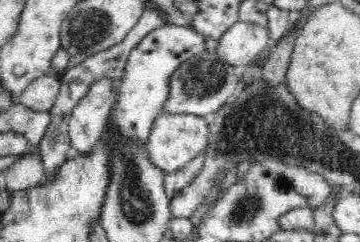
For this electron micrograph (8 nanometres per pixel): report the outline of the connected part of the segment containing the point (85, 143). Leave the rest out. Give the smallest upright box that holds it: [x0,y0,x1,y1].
[68,77,114,153]

